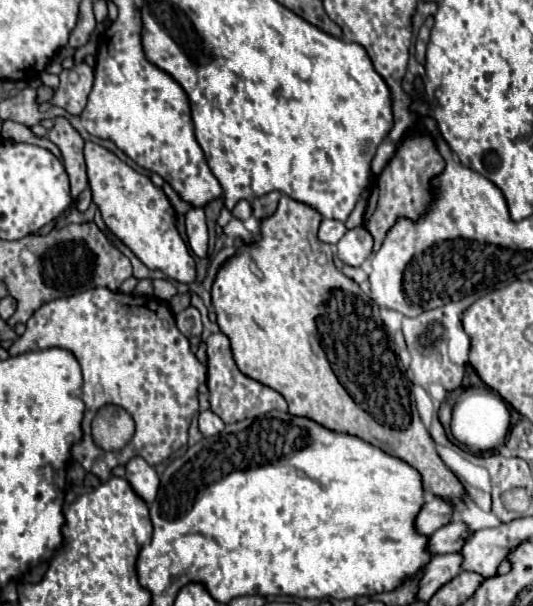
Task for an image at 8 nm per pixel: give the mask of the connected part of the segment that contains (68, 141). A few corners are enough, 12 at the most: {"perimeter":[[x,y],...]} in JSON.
{"perimeter":[[57,116],[51,142],[61,148],[63,164],[71,180],[71,196],[87,188],[83,158],[85,140]]}

